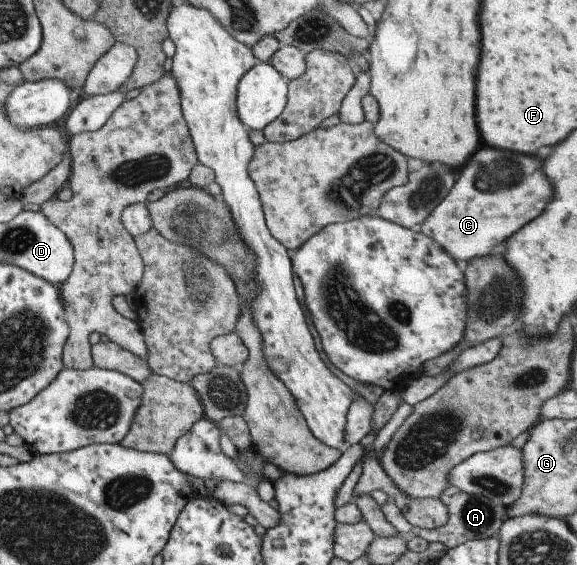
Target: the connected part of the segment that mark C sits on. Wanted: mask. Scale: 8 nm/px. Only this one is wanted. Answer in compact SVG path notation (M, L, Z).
M483 146L459 172L449 196L420 228L426 235L431 234L431 238L439 238L444 249L463 265L463 260L491 254L495 246L503 244L527 222L541 216L553 200L553 188L551 178L543 172L543 164L537 158Z

